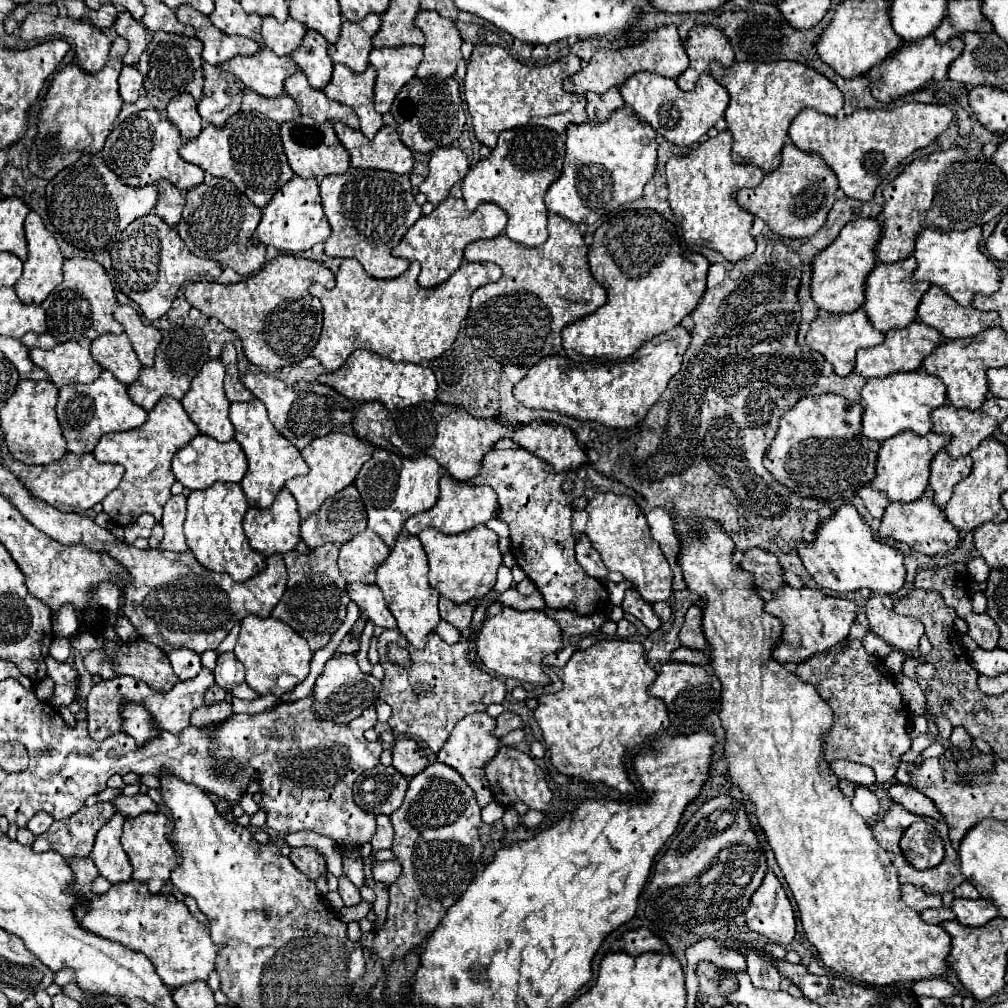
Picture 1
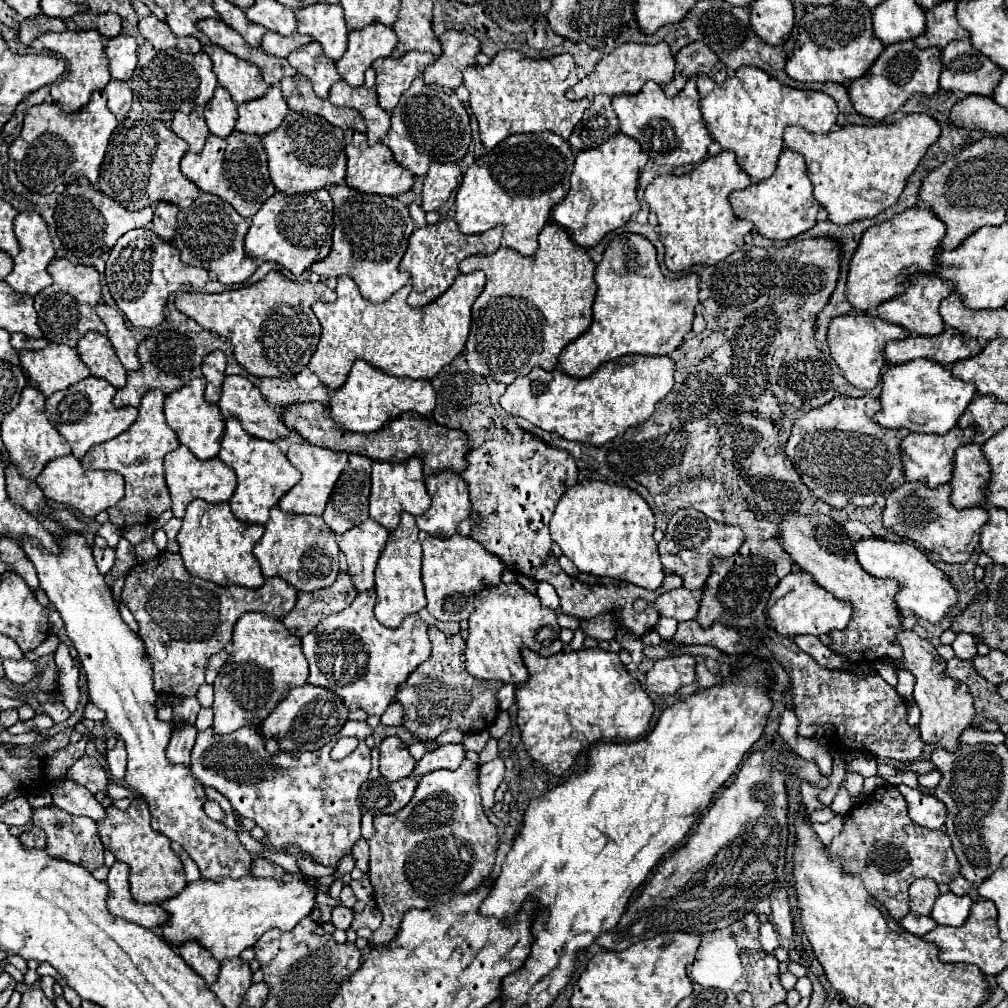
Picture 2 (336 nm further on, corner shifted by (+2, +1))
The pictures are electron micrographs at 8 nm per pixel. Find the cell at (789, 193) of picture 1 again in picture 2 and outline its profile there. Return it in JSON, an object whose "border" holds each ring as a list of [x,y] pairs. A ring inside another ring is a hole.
{"border":[[[789,148],[781,152],[777,170],[771,178],[755,182],[745,190],[731,192],[729,202],[737,216],[751,220],[757,226],[759,234],[771,240],[789,240],[813,228],[817,224],[817,212],[821,208],[813,196],[813,186],[807,176],[807,166],[803,156]]]}

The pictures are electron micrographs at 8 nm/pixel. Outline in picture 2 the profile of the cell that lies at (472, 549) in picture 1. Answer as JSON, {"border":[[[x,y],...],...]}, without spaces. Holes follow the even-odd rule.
{"border":[[[421,532],[419,540],[423,546],[423,586],[429,614],[441,622],[467,620],[475,610],[475,594],[501,582],[503,562],[469,536],[455,534],[451,538],[435,538]]]}

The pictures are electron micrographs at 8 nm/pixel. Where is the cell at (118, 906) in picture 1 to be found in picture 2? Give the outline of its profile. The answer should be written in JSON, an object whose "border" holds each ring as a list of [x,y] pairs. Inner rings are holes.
{"border":[[[285,874],[281,880],[269,878],[219,878],[195,880],[175,894],[159,902],[167,912],[167,920],[159,926],[161,938],[173,946],[185,942],[199,942],[215,960],[223,962],[237,958],[245,948],[251,948],[269,928],[291,930],[301,918],[311,914],[315,904],[315,890],[303,876]]]}

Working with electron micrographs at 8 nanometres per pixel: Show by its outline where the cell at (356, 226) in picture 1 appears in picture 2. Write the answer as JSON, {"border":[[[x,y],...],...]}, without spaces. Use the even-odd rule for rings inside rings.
{"border":[[[347,184],[327,190],[335,204],[333,246],[329,256],[315,262],[311,270],[319,276],[349,276],[371,302],[387,300],[393,292],[411,282],[409,272],[399,272],[399,260],[403,258],[409,236],[415,230],[407,204],[393,196],[365,194]]]}

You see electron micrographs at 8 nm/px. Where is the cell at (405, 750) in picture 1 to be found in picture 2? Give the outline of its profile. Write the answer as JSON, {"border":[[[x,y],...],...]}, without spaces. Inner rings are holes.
{"border":[[[387,736],[381,746],[381,760],[379,760],[379,772],[387,780],[395,782],[405,776],[411,776],[415,768],[415,758],[409,754],[407,744],[397,736]]]}

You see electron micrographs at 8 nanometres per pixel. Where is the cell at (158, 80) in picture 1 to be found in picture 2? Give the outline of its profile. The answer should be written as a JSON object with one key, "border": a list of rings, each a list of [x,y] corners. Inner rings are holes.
{"border":[[[149,42],[137,50],[137,68],[129,86],[133,96],[147,112],[191,112],[199,104],[207,104],[217,88],[217,76],[211,70],[211,60],[205,52],[185,54],[175,48],[155,50]]]}

